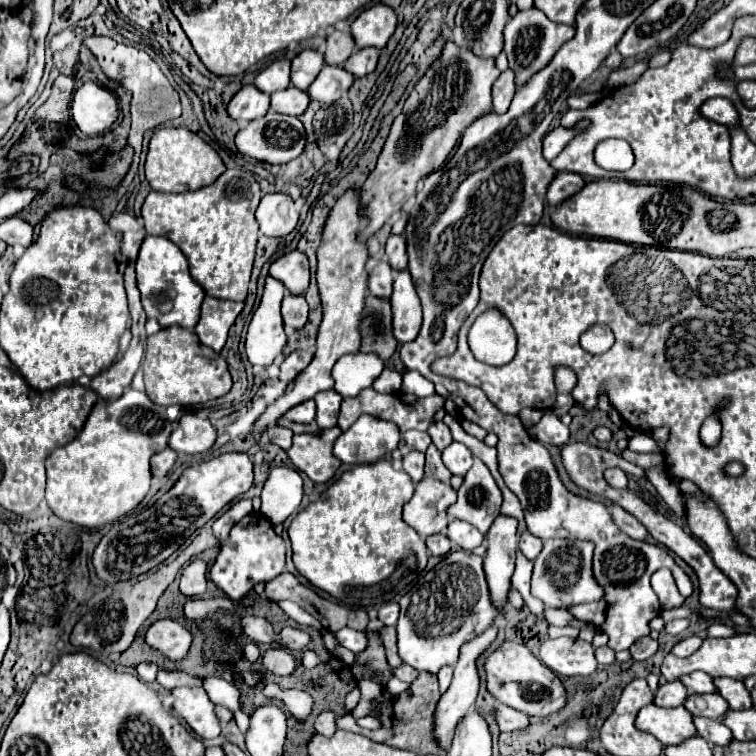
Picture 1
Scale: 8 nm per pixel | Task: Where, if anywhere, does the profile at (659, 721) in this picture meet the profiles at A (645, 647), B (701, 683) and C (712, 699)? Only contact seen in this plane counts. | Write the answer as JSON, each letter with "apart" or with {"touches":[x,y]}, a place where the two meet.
{"A":"apart","B":"apart","C":{"touches":[688,710]}}

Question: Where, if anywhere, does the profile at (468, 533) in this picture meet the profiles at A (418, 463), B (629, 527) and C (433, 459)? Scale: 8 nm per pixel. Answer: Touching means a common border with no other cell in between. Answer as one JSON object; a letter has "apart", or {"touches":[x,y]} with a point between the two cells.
{"A":"apart","B":"apart","C":"apart"}

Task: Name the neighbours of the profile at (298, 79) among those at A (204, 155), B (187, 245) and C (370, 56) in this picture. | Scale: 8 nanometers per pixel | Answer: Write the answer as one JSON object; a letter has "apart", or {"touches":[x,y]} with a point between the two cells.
{"A":"apart","B":"apart","C":"apart"}

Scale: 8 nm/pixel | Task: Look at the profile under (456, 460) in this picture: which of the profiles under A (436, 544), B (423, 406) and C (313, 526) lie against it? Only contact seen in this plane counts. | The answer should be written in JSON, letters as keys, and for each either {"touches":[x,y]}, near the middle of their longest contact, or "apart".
{"A":"apart","B":"apart","C":"apart"}

